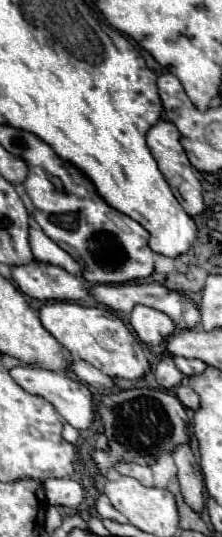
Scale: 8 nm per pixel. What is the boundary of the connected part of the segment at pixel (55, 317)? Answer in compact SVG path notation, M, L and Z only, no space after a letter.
M49 301L39 311L43 327L75 357L95 365L103 373L115 379L139 379L147 369L139 339L127 329L127 325L111 311L99 307L83 307L73 301Z

